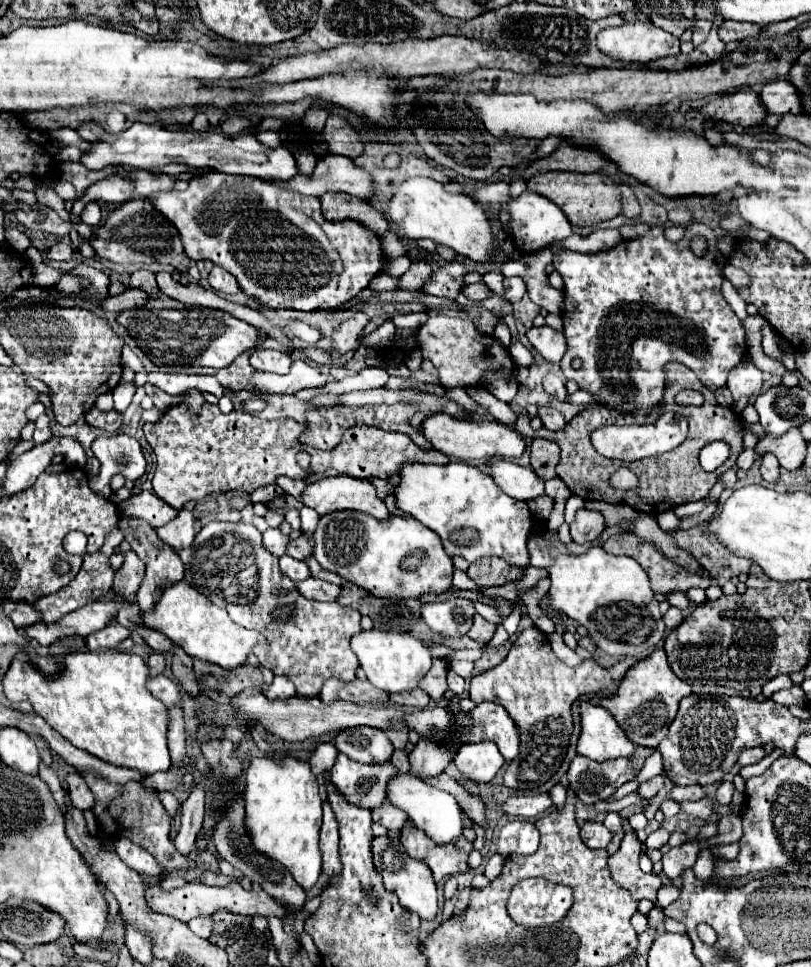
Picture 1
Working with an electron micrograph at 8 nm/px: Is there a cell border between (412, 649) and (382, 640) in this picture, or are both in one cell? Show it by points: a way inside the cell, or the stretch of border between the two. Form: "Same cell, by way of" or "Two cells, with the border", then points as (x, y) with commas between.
Same cell, by way of (392, 650)

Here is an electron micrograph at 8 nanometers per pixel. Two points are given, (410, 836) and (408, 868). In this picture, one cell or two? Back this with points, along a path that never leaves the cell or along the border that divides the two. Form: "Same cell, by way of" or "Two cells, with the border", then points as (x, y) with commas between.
Two cells, with the border (399, 834), (401, 843), (407, 850), (407, 853), (413, 859), (424, 861), (431, 868), (433, 879), (437, 883)

